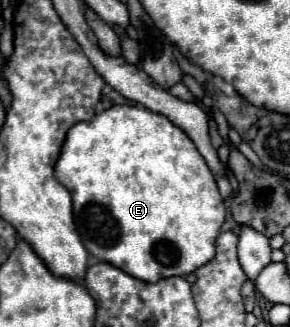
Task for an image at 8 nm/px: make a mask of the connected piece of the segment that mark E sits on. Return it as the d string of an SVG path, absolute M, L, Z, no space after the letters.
M111 106L89 122L77 122L63 142L55 178L71 192L75 224L85 248L97 260L113 264L133 278L159 282L169 276L187 276L215 256L215 238L225 222L225 204L215 176L191 138L161 114L139 106Z

